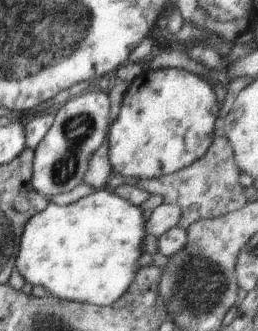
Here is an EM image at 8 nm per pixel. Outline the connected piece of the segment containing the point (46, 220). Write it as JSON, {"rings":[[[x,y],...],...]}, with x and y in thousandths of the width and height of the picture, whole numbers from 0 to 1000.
{"rings":[[[411,568],[256,622],[198,607],[97,680],[70,767],[78,831],[256,909],[450,918],[516,867],[543,822],[527,795],[570,704],[554,640],[547,622]]]}

